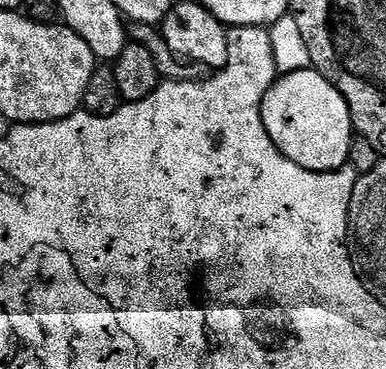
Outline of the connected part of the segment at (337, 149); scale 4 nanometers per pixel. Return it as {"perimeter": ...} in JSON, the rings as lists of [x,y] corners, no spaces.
{"perimeter":[[[314,68],[285,73],[277,77],[276,83],[270,87],[268,95],[262,100],[260,111],[262,124],[266,124],[270,140],[282,152],[282,156],[294,160],[298,168],[306,168],[319,174],[332,174],[349,165],[348,157],[354,137],[350,108],[338,92],[338,88],[334,88],[334,84],[330,84],[330,80],[323,78]]]}

